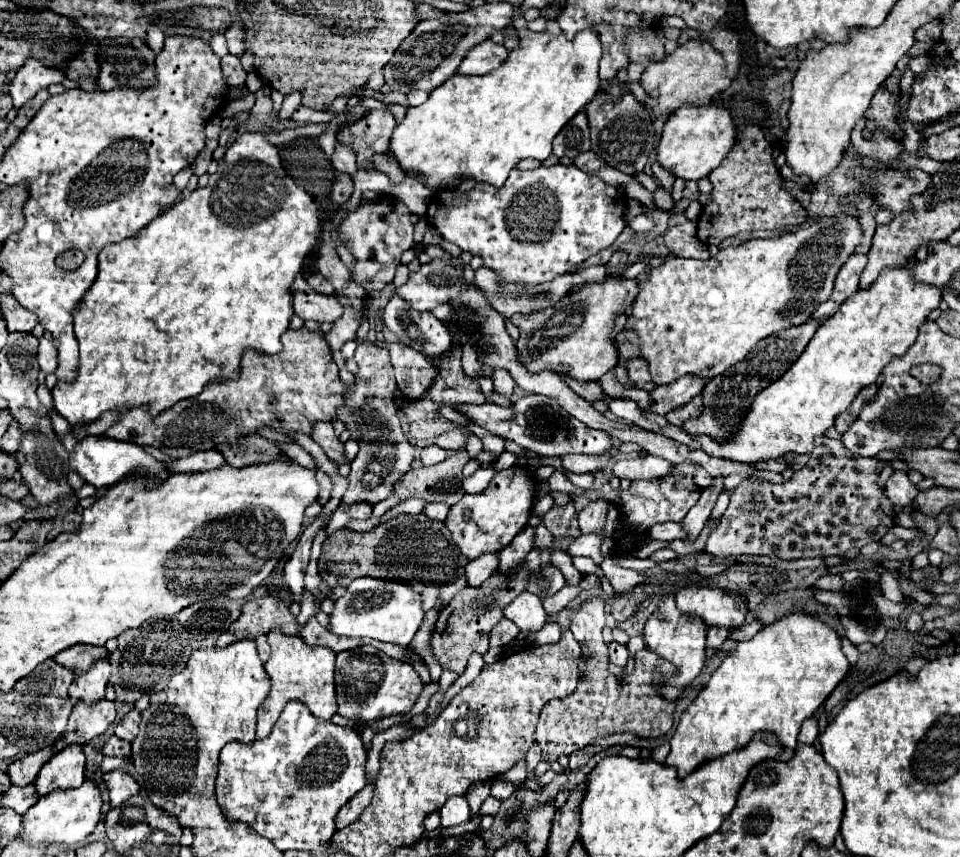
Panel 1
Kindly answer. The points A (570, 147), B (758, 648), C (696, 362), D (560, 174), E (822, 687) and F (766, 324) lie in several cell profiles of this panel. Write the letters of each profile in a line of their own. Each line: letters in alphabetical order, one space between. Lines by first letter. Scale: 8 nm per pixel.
A
B E
C F
D

